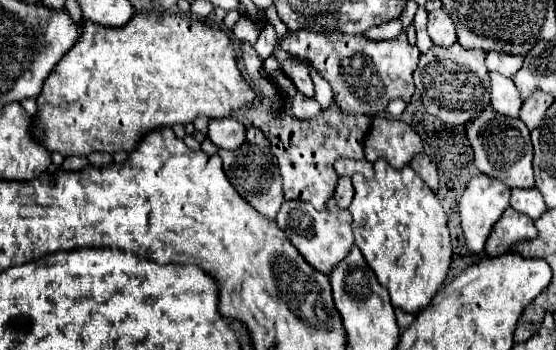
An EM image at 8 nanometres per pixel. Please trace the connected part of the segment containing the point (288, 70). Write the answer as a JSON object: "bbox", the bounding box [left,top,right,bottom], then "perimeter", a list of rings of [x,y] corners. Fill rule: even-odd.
{"bbox":[274,46,314,96],"perimeter":[[[278,46],[274,48],[274,56],[280,60],[282,72],[288,74],[288,78],[292,78],[294,86],[296,86],[302,94],[314,96],[314,82],[312,82],[312,78],[310,78],[310,74],[308,74],[308,68],[306,68],[304,64],[296,62],[290,54],[282,52]]]}

